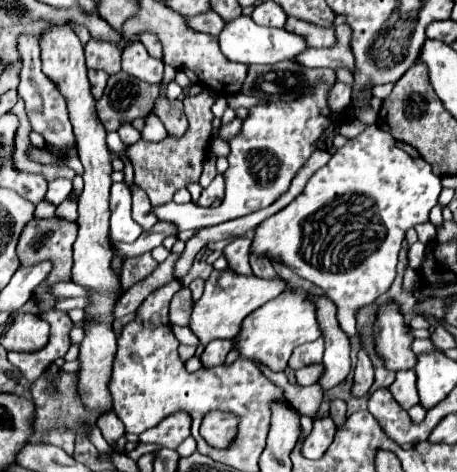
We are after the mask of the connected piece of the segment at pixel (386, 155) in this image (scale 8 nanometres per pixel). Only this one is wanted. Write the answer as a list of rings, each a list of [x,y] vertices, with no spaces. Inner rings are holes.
[[[371,125],[361,135],[349,139],[341,149],[337,149],[331,161],[307,181],[307,187],[299,197],[255,229],[251,251],[281,259],[299,277],[319,285],[337,305],[337,323],[341,331],[347,337],[353,337],[355,311],[373,303],[391,287],[395,279],[397,255],[407,229],[429,221],[429,211],[437,205],[439,193],[441,179],[431,171],[431,165],[421,157],[409,157],[395,145],[395,139],[389,133],[377,125]]]

